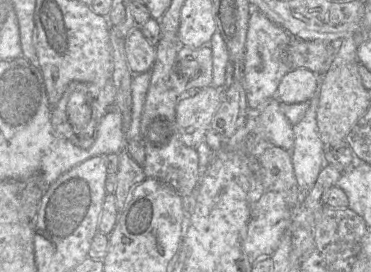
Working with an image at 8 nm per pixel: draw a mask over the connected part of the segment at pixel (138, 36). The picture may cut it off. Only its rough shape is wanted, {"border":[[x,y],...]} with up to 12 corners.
{"border":[[136,25],[124,39],[127,64],[138,75],[152,70],[156,46]]}

